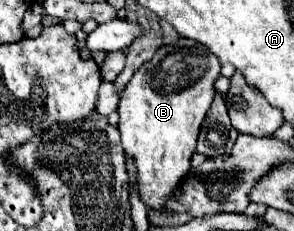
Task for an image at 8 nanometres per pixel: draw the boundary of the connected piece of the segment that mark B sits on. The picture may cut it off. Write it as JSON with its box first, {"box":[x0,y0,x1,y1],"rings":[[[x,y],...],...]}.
{"box":[118,41,220,211],"rings":[[[184,41],[180,47],[162,47],[150,63],[144,63],[130,83],[124,87],[118,105],[118,131],[122,147],[136,165],[136,187],[146,209],[166,211],[168,199],[176,197],[180,179],[190,171],[190,159],[196,151],[196,139],[200,125],[206,117],[208,107],[214,99],[214,81],[220,77],[220,61],[204,47],[194,41]]]}

